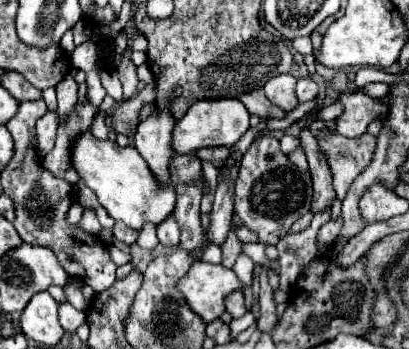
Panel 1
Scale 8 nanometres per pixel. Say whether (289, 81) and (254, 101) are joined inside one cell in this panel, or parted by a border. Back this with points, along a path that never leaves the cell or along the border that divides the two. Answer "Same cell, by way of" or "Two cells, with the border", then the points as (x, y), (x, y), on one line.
Two cells, with the border (263, 88), (265, 97), (270, 101), (270, 104), (273, 107), (276, 107), (277, 109), (280, 109), (281, 111), (284, 111), (286, 113)

